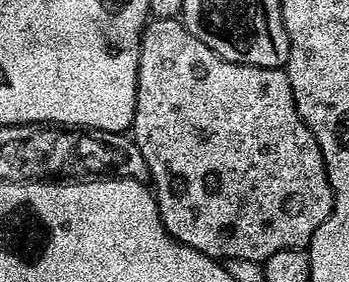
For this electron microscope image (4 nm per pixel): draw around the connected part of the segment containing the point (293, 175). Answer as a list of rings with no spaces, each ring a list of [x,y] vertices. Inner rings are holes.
[[[179,17],[152,18],[145,25],[144,35],[140,41],[136,107],[130,137],[136,141],[135,149],[140,159],[148,165],[150,186],[156,195],[158,212],[166,232],[182,244],[211,258],[217,260],[237,258],[263,263],[264,259],[274,256],[274,252],[279,250],[305,249],[314,232],[318,232],[318,228],[332,211],[332,185],[328,182],[324,157],[318,148],[318,140],[314,140],[314,132],[310,132],[302,116],[298,116],[287,73],[280,68],[271,70],[261,66],[247,66],[241,62],[227,62],[222,56],[206,48],[206,44],[202,44],[198,36],[191,34]]]

